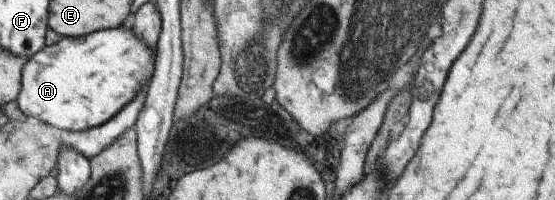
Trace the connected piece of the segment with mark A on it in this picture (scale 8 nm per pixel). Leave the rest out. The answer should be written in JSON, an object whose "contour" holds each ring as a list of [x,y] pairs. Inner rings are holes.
{"contour":[[[122,25],[102,29],[82,37],[61,37],[50,46],[42,46],[21,71],[20,93],[16,105],[27,119],[44,122],[62,131],[81,132],[112,119],[124,105],[128,105],[138,91],[145,93],[154,71],[156,47],[148,49],[140,39],[132,35],[132,29]]]}

